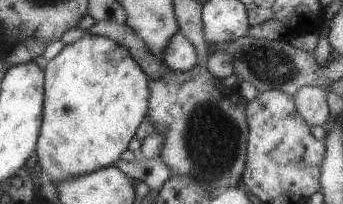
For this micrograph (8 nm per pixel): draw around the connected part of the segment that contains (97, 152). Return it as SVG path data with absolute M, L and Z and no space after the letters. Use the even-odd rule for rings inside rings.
M87 31L83 37L67 44L57 56L50 59L44 74L44 116L33 152L43 178L58 184L64 182L64 178L88 174L114 164L128 148L128 143L146 117L150 102L148 84L152 78L134 60L133 51L118 44L117 40Z

